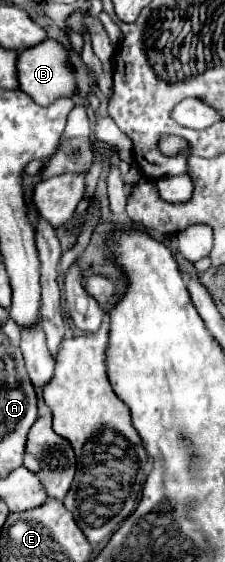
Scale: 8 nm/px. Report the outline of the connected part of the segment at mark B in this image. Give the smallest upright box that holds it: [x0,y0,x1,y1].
[17,39,77,105]

